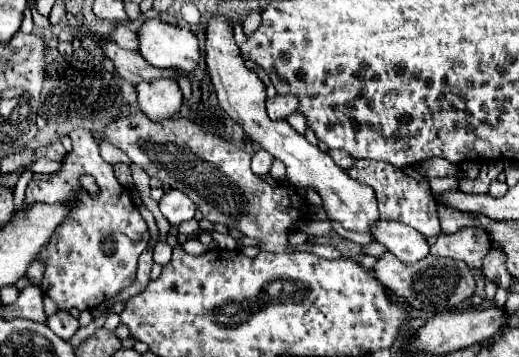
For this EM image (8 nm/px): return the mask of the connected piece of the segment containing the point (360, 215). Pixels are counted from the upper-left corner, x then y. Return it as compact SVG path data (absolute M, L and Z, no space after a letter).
M212 17L206 29L206 63L208 71L218 95L220 107L238 123L242 125L244 133L256 141L260 147L270 151L274 159L280 159L286 165L286 177L296 187L314 187L320 197L324 199L324 211L332 221L338 221L344 229L356 233L370 233L370 229L380 221L378 205L374 197L374 189L360 181L354 181L340 169L330 155L320 151L316 145L308 143L304 135L294 131L288 121L272 121L266 113L266 87L250 71L240 53L238 45L232 35L232 27L224 17Z

